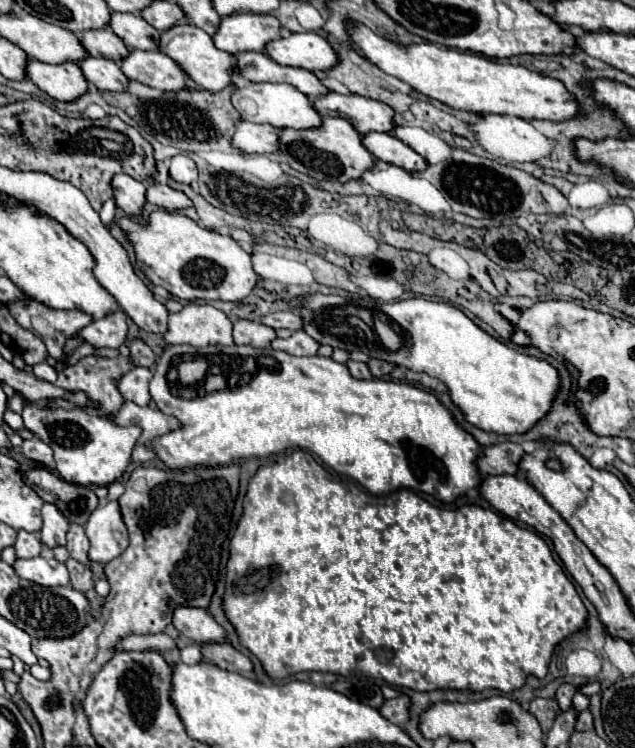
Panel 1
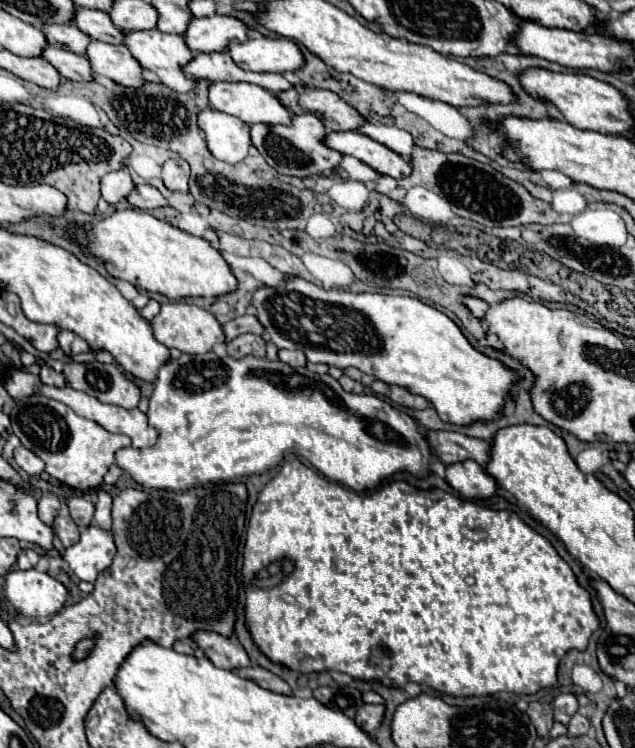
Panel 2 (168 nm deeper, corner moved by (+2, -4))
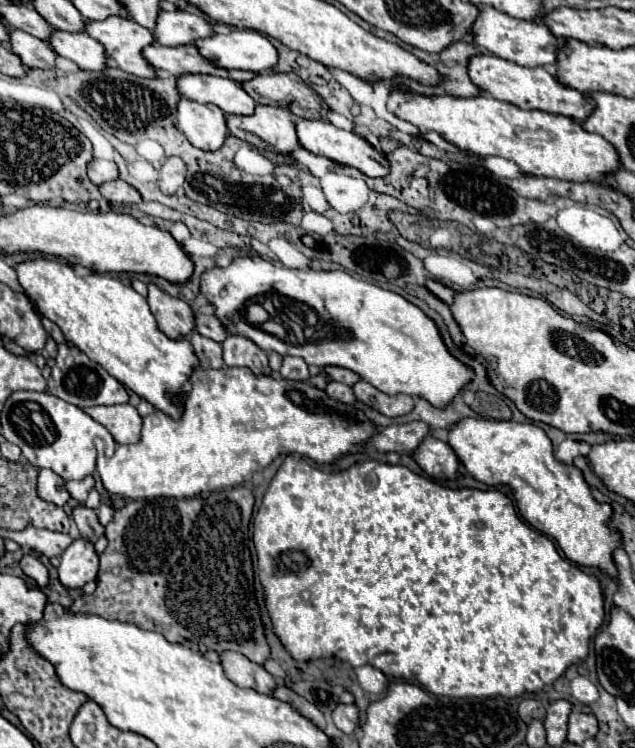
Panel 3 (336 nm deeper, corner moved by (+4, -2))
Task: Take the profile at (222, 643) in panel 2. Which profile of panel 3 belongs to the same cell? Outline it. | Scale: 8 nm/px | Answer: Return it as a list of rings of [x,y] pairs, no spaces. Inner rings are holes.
[[[224,652],[222,666],[226,670],[226,676],[240,688],[252,688],[266,696],[272,696],[276,690],[276,680],[262,666],[246,660],[246,656],[238,652]]]

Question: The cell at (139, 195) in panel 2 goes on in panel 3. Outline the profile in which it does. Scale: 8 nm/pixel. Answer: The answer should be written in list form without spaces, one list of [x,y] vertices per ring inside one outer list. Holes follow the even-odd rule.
[[[110,180],[98,186],[100,194],[112,202],[112,204],[136,204],[138,200],[142,200],[138,196],[138,190],[132,188],[130,184],[126,184],[124,180]]]

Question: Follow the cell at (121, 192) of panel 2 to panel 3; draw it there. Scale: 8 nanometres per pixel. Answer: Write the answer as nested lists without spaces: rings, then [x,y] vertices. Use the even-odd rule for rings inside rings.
[[[92,160],[88,162],[88,178],[94,184],[102,184],[106,180],[116,180],[118,178],[118,168],[114,160]]]

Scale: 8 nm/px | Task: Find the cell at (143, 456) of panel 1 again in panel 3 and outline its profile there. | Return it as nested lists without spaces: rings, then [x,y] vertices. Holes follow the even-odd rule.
[[[86,476],[84,480],[70,480],[70,482],[66,484],[66,488],[68,488],[68,492],[72,494],[72,498],[74,498],[78,504],[84,504],[88,492],[94,488],[94,478],[92,478],[92,476]]]

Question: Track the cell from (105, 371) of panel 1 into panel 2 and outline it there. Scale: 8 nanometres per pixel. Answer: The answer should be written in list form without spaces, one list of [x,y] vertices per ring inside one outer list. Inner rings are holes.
[[[44,368],[44,372],[40,372],[40,380],[48,386],[64,386],[66,384],[66,378],[64,374],[58,374],[54,372],[52,368]]]

